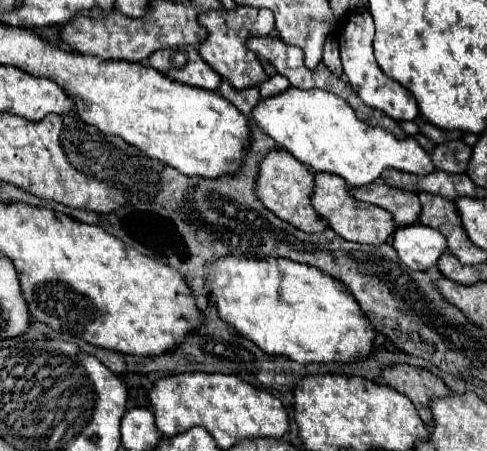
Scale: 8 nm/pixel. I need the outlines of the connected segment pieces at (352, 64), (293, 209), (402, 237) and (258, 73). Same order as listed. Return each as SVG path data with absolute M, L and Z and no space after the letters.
M353 12L349 14L347 26L341 30L339 36L339 48L341 48L341 62L343 62L343 72L349 78L351 88L355 90L355 94L371 108L383 110L387 116L391 116L393 120L415 120L419 116L419 106L415 102L415 96L403 88L399 82L391 80L389 76L383 74L383 70L379 68L379 64L375 62L373 56L373 18L371 14L365 12Z
M273 150L261 162L261 178L257 180L257 196L265 204L265 208L273 210L275 216L293 224L295 228L303 232L323 232L329 224L325 218L321 218L315 212L311 204L313 184L315 184L315 174L309 168L305 168L305 164L295 160L287 150Z
M417 222L395 230L393 248L405 266L413 270L429 270L447 250L447 240L439 230Z
M239 6L237 10L209 10L199 16L199 22L209 32L199 48L201 58L219 76L223 76L235 90L253 88L267 80L267 74L257 58L257 54L247 48L247 40L253 36L267 36L273 32L273 12L247 8L247 6Z

